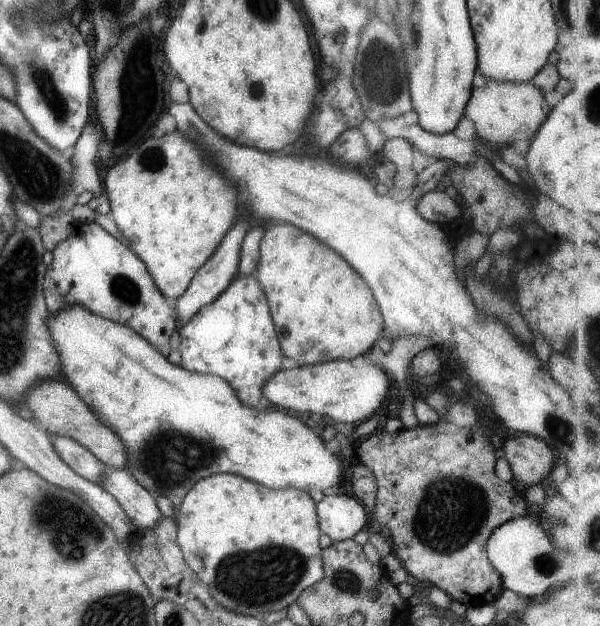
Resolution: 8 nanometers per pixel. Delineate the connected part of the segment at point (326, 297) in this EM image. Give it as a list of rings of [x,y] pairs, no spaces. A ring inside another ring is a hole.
[[[279,222],[263,232],[253,278],[265,296],[281,356],[292,359],[298,365],[325,364],[333,360],[351,362],[359,359],[383,335],[384,323],[365,280],[355,274],[347,262],[337,256],[337,252],[287,222]]]

